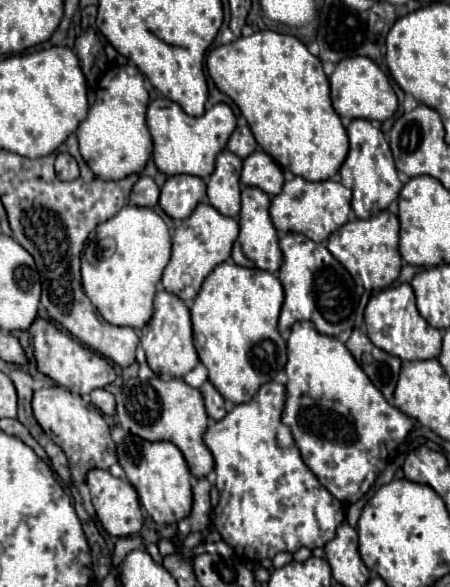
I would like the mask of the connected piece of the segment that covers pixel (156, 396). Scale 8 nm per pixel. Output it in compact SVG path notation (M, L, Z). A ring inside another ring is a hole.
M130 378L120 390L116 406L118 406L118 420L124 432L152 442L168 440L176 444L184 454L190 472L196 478L206 476L214 468L212 452L202 442L208 416L204 410L204 400L200 390L188 386L180 378L174 378L170 382L162 382L160 378L148 378L148 380Z

